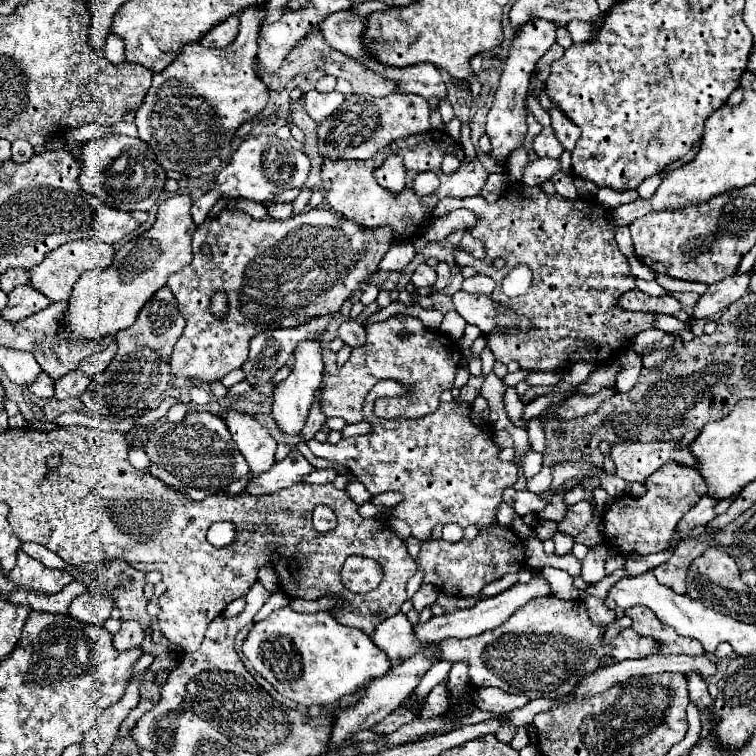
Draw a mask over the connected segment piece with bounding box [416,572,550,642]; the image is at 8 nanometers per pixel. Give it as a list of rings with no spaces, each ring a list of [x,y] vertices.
[[[538,572],[528,584],[516,582],[516,584],[514,584],[512,588],[508,588],[506,592],[476,602],[474,608],[456,610],[454,614],[444,614],[444,616],[432,616],[430,622],[416,626],[416,634],[418,634],[420,640],[430,640],[430,642],[442,640],[442,638],[448,638],[448,636],[454,636],[454,638],[472,638],[472,636],[478,636],[478,634],[486,632],[486,630],[498,628],[498,626],[500,626],[502,622],[506,622],[518,608],[526,606],[526,602],[530,602],[530,600],[534,600],[534,598],[540,598],[540,596],[548,596],[548,594],[550,594],[550,582],[546,580],[546,576],[544,576],[542,572]]]

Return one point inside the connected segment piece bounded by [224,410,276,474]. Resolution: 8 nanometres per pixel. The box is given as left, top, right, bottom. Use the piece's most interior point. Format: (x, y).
(253, 440)

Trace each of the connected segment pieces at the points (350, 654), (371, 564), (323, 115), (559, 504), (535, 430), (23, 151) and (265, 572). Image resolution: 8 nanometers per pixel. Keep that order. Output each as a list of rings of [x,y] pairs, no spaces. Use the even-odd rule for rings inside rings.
[[[280,608],[254,624],[242,652],[282,696],[308,708],[312,704],[336,706],[344,696],[358,692],[368,680],[390,670],[386,652],[368,634],[342,626],[330,612],[298,614],[292,608]]]
[[[350,556],[342,566],[342,582],[352,592],[368,592],[382,582],[382,568],[376,560]]]
[[[310,90],[306,94],[306,112],[316,120],[316,122],[322,122],[326,120],[330,114],[334,114],[334,110],[338,110],[338,106],[344,102],[344,94],[340,92],[328,92],[328,94],[322,94],[318,90]]]
[[[558,494],[558,496],[552,498],[552,502],[550,502],[538,516],[540,516],[540,518],[546,518],[546,520],[554,520],[554,522],[558,522],[558,520],[564,518],[566,510],[568,510],[568,506],[562,502],[562,494]]]
[[[538,418],[528,422],[528,436],[530,436],[530,444],[536,452],[544,454],[546,450],[546,442],[544,442],[544,430],[542,430],[542,422]]]
[[[14,140],[12,142],[12,160],[14,162],[26,162],[34,156],[34,148],[30,142],[24,140]]]
[[[262,566],[260,572],[258,572],[258,582],[264,584],[266,590],[276,590],[276,584],[278,584],[278,574],[274,572],[272,566]]]

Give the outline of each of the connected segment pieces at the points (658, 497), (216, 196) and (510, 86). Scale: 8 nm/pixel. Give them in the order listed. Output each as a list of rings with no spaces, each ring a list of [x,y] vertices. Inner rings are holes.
[[[666,462],[666,466],[650,474],[646,480],[646,494],[642,498],[620,496],[602,514],[604,542],[612,552],[622,556],[644,556],[666,550],[672,534],[676,532],[676,524],[686,514],[686,510],[694,508],[694,502],[702,498],[702,492],[706,494],[706,484],[698,470],[690,466],[678,466],[678,462]]]
[[[262,134],[246,138],[232,154],[230,164],[220,170],[214,188],[194,202],[191,208],[194,223],[196,226],[202,224],[214,204],[223,197],[268,202],[288,188],[304,186],[308,174],[310,174],[310,158],[296,148],[288,148],[288,144],[284,144],[278,136]]]
[[[532,20],[528,22],[512,40],[510,46],[510,54],[506,58],[502,76],[500,76],[500,86],[496,90],[494,96],[494,104],[488,112],[488,120],[486,120],[486,134],[492,142],[492,152],[490,158],[502,166],[508,158],[508,154],[516,148],[522,146],[524,136],[526,136],[526,92],[528,92],[528,80],[530,80],[530,72],[536,68],[536,62],[542,58],[542,54],[548,50],[550,44],[556,42],[556,26],[552,22],[546,20]]]

